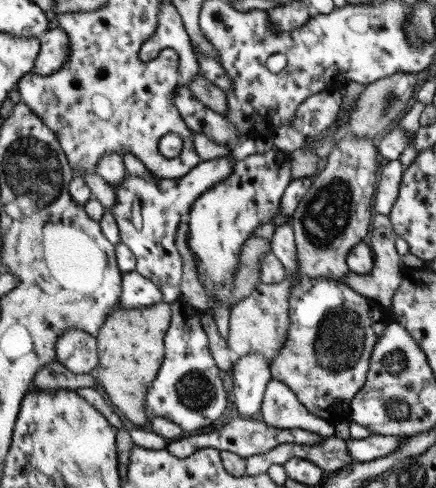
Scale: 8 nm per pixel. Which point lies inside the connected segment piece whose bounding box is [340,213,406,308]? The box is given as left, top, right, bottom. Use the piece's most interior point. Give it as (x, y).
(381, 283)

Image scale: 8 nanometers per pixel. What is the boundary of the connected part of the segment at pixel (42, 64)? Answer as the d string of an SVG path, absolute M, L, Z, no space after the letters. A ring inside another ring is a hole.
M62 28L48 30L39 38L39 41L40 52L31 72L40 76L48 76L58 72L67 62L69 48L71 48L66 31Z

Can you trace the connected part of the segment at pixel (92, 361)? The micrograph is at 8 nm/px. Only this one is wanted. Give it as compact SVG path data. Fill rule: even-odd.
M67 328L57 340L56 360L74 374L90 374L98 367L97 337Z

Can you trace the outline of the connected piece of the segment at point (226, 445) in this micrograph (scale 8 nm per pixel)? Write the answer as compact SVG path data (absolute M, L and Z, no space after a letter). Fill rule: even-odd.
M259 415L253 418L236 417L232 421L228 422L224 427L218 429L210 428L208 431L201 431L201 434L195 435L190 434L189 437L180 439L174 439L168 441L167 448L170 454L176 455L178 458L186 458L196 449L200 450L203 448L215 448L219 451L230 451L243 459L251 457L255 454L264 454L269 450L272 450L275 446L284 443L300 443L300 444L318 444L323 440L323 436L318 433L308 432L302 429L280 429L268 426L263 422Z

